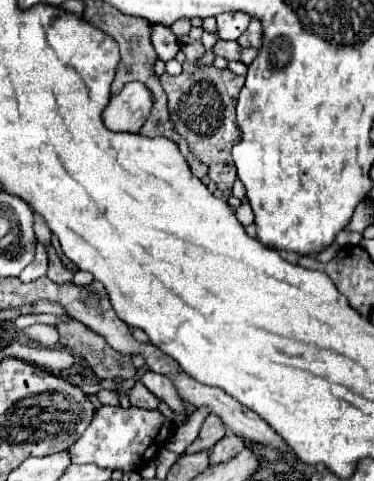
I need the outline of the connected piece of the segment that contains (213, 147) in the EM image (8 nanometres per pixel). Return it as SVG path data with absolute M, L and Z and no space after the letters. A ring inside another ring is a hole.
M178 36L178 46L186 54L182 74L160 76L160 84L168 96L170 120L174 124L174 130L188 142L190 152L194 152L194 156L208 166L208 178L218 184L218 190L230 190L232 182L236 180L230 150L240 138L240 130L236 124L236 98L244 86L244 76L236 76L228 68L198 68L194 60L198 60L204 52L200 40L192 40L190 36Z

